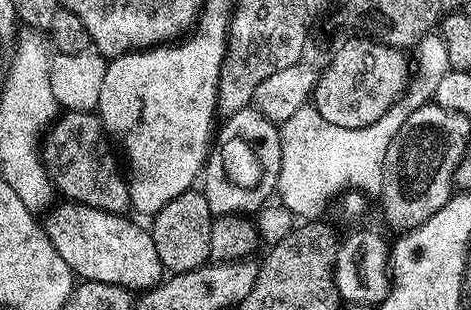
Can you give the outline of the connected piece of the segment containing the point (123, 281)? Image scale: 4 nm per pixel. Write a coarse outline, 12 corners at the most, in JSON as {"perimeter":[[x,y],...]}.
{"perimeter":[[82,202],[43,225],[78,279],[130,292],[162,281],[155,240]]}

